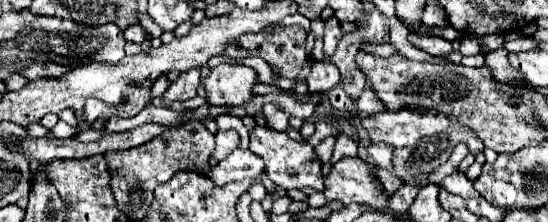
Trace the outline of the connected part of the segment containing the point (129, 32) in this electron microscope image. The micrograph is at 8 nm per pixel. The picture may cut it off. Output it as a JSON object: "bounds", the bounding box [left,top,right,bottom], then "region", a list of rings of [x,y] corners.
{"bounds":[124,24,148,44],"region":[[[132,24],[132,26],[128,26],[128,28],[124,30],[124,36],[126,36],[128,42],[138,42],[138,44],[142,44],[144,40],[148,40],[148,34],[142,30],[140,24]]]}

